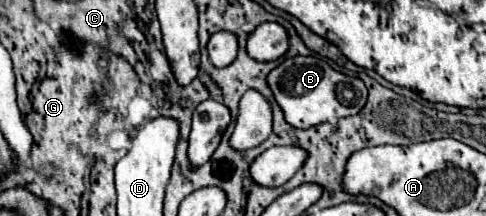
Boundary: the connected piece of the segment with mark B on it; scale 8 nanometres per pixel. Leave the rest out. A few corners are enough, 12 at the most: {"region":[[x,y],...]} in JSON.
{"region":[[317,56],[267,76],[285,120],[311,128],[359,114],[361,78]]}

